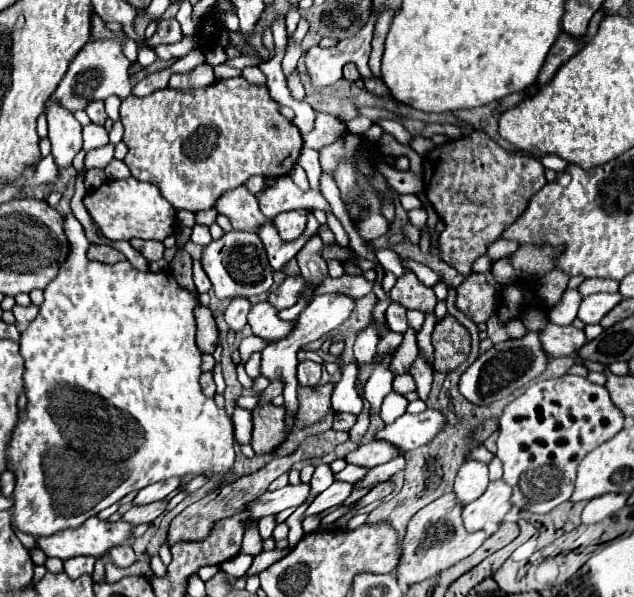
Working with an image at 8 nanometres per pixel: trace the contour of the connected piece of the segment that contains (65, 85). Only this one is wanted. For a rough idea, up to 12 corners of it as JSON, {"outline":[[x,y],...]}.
{"outline":[[90,40],[50,96],[66,110],[132,92],[120,40]]}

